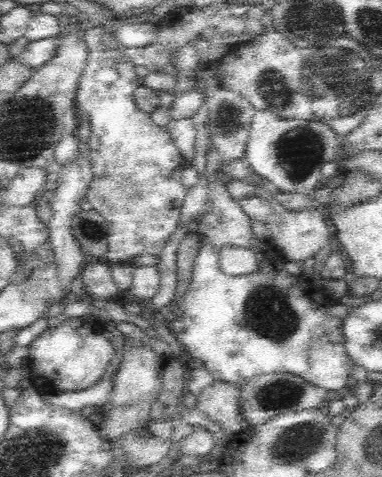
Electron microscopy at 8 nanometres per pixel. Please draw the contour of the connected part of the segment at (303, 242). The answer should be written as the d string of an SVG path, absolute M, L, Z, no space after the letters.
M247 196L247 198L239 200L239 204L251 220L267 224L269 234L271 234L269 244L273 248L279 248L281 256L285 256L285 260L289 260L289 262L303 262L307 258L313 258L329 242L327 236L335 232L331 222L327 220L327 214L323 216L321 212L317 212L313 208L291 212L283 204L279 204L275 198L273 200L263 200L259 196Z

